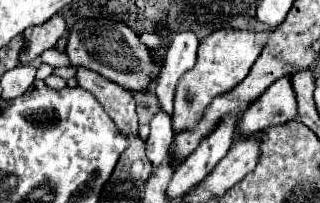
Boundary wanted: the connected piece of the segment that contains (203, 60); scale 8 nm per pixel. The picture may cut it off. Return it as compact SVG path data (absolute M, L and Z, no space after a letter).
M222 28L206 38L200 40L198 46L198 58L194 68L190 68L178 82L176 90L176 102L174 102L174 116L172 126L174 132L178 130L190 130L190 126L198 124L198 118L202 118L202 110L220 94L234 88L238 82L242 82L256 58L262 52L262 44L254 32L248 30L234 30L234 28Z

